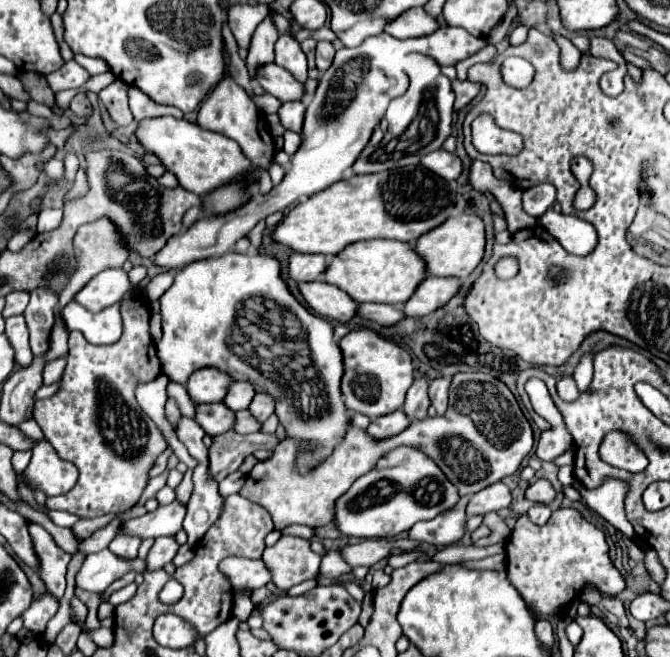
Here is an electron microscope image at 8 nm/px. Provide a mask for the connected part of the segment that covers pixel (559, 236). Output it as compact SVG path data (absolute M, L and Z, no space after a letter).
M550 208L538 221L573 255L589 255L597 245L595 227L579 217L564 215Z

